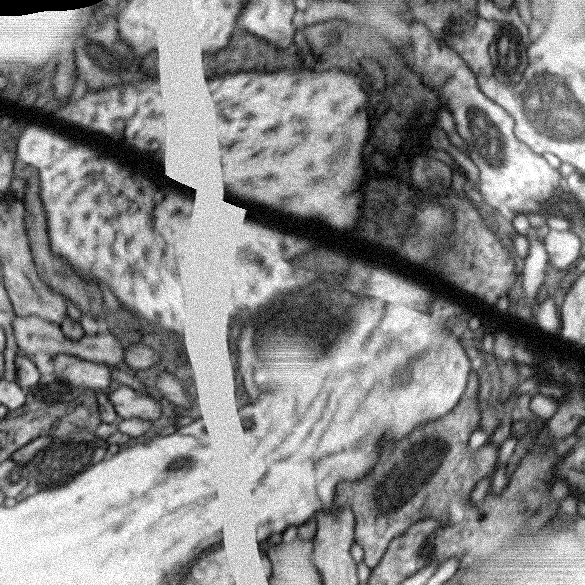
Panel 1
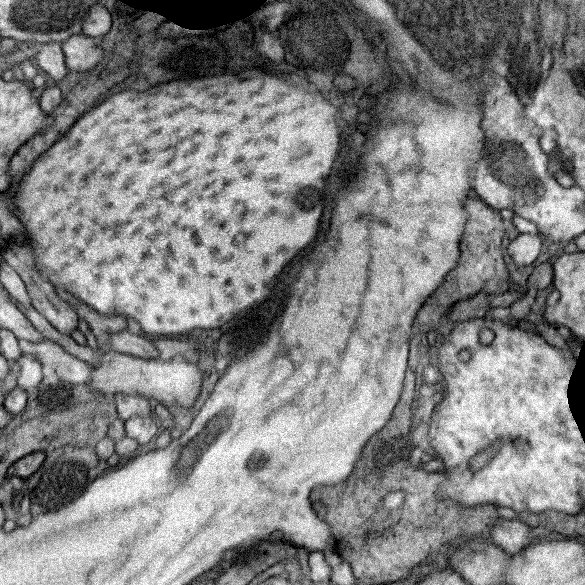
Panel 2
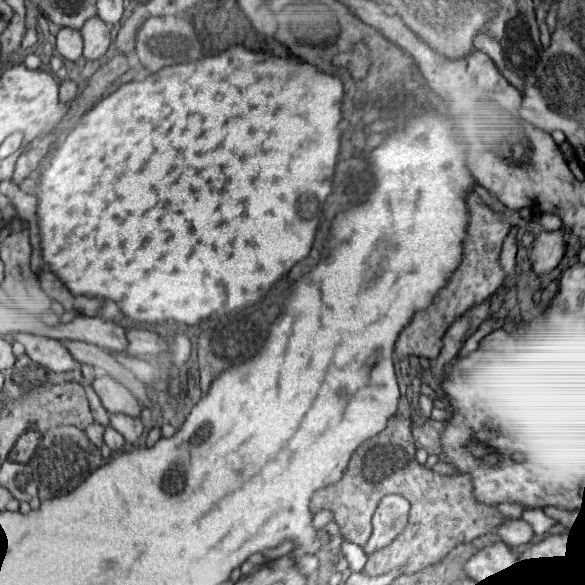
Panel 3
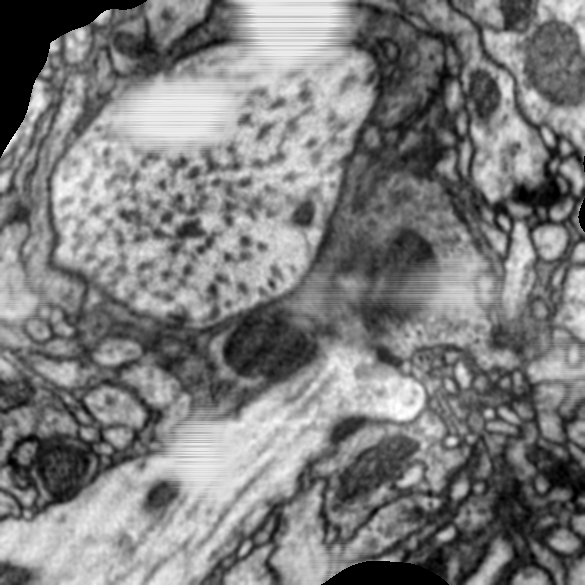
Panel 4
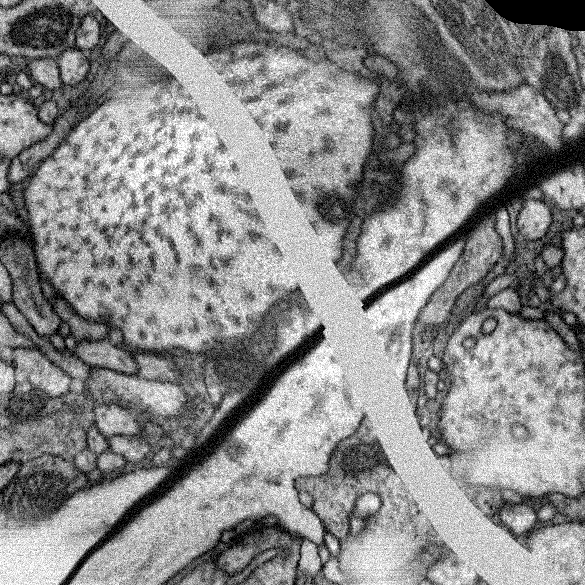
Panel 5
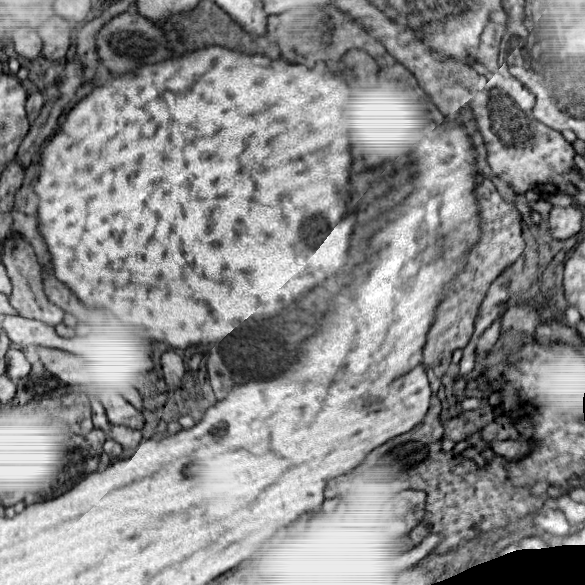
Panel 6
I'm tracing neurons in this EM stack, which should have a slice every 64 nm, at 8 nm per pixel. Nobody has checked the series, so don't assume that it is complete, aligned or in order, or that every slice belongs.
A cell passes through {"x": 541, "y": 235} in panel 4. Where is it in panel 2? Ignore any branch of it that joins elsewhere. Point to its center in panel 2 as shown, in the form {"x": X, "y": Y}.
{"x": 524, "y": 250}

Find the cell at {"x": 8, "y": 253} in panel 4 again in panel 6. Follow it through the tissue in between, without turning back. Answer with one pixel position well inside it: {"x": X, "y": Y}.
{"x": 24, "y": 270}

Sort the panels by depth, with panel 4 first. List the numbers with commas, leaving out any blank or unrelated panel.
4, 1, 6, 3, 5, 2

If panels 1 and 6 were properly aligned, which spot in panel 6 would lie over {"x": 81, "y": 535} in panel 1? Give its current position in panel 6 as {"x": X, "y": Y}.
{"x": 104, "y": 531}

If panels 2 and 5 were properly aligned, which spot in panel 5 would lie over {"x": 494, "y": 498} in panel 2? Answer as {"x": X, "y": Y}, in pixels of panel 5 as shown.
{"x": 495, "y": 480}

